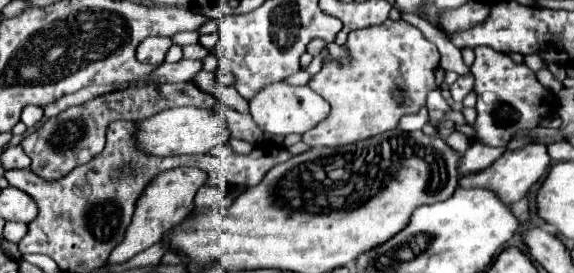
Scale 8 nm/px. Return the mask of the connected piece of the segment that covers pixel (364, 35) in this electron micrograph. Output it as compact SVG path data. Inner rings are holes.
M386 20L380 26L368 26L368 28L360 28L348 34L348 42L346 48L350 52L348 60L338 60L336 64L330 60L322 66L322 70L310 80L310 88L314 92L318 92L328 104L330 104L330 116L320 122L316 128L312 128L312 132L306 132L302 136L302 140L308 146L346 146L346 144L354 144L366 138L372 138L376 134L394 130L398 120L406 114L416 114L420 110L420 106L424 106L426 102L426 94L430 90L436 90L436 82L434 82L434 70L440 64L440 54L436 50L436 46L432 42L428 42L426 38L422 38L422 32L418 28L414 28L412 24L404 22L404 20ZM394 90L402 90L404 98L396 100L394 98Z

